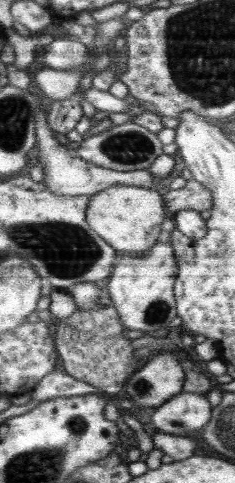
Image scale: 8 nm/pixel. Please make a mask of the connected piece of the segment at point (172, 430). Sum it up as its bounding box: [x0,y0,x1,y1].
[151,392,211,436]

